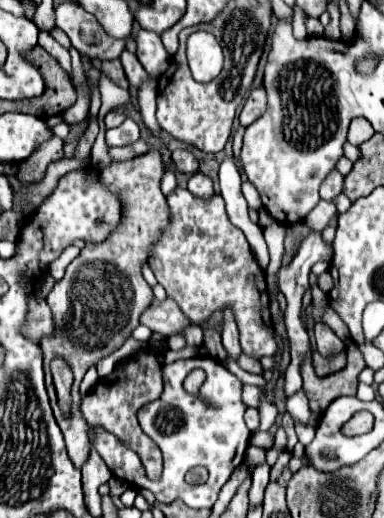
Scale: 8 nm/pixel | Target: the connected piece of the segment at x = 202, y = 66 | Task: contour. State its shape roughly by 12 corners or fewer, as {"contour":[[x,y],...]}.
{"contour":[[209,32],[189,36],[193,78],[214,80],[223,70],[223,50]]}

